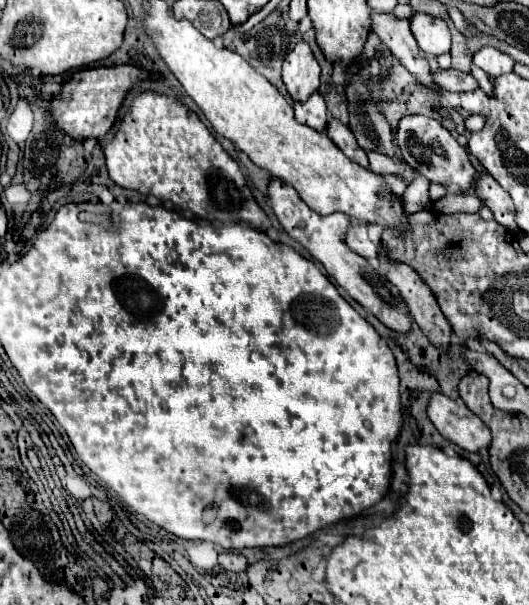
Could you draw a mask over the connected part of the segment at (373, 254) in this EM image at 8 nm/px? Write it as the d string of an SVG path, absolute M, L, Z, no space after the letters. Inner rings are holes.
M351 222L351 226L347 228L347 234L345 234L345 244L359 256L375 262L377 260L377 244L369 238L367 234L367 226L363 224L355 224Z

